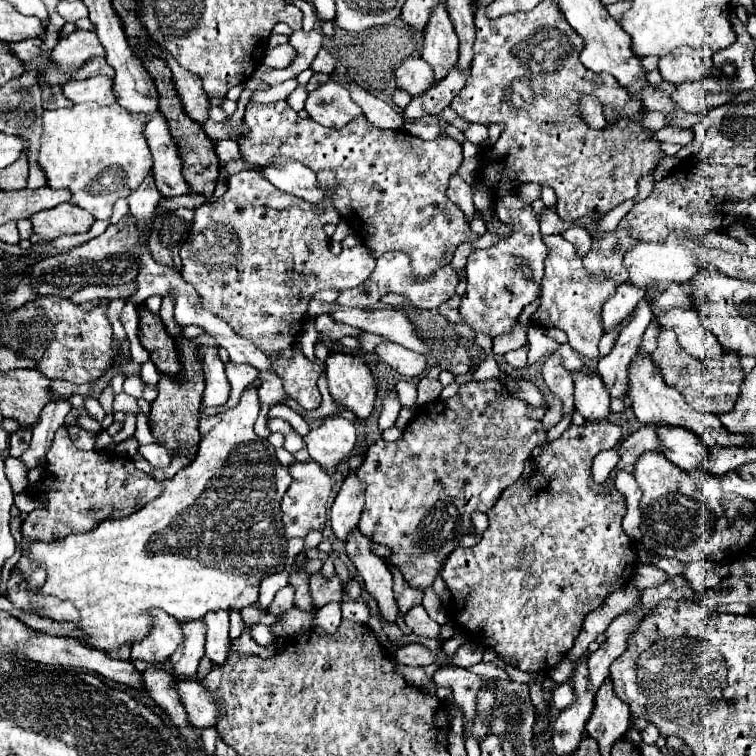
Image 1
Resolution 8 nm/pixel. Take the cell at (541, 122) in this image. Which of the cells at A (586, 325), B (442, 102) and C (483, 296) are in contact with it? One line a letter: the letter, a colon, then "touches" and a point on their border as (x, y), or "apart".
A: touches (598, 272)
B: touches (462, 88)
C: touches (505, 195)

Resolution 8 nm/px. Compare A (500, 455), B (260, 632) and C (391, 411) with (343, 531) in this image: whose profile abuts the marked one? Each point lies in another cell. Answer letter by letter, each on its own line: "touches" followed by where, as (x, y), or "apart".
A: touches (362, 495)
B: apart
C: apart

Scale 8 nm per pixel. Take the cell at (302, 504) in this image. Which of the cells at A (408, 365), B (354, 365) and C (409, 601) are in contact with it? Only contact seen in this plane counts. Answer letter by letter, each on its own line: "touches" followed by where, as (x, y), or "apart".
A: apart
B: apart
C: apart

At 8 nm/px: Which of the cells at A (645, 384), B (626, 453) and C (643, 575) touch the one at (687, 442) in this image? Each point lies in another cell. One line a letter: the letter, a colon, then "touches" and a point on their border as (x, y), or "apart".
A: touches (686, 429)
B: touches (659, 438)
C: apart

